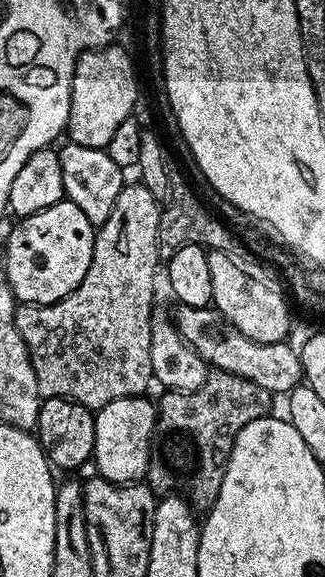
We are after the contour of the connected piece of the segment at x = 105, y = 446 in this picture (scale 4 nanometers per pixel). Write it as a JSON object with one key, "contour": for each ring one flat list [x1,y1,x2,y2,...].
{"contour":[[147,395,118,398,95,409,92,460,96,464,95,471,103,480,115,484,135,484,147,477,148,463,154,451,157,410,157,405,153,401,151,404,148,399]]}

